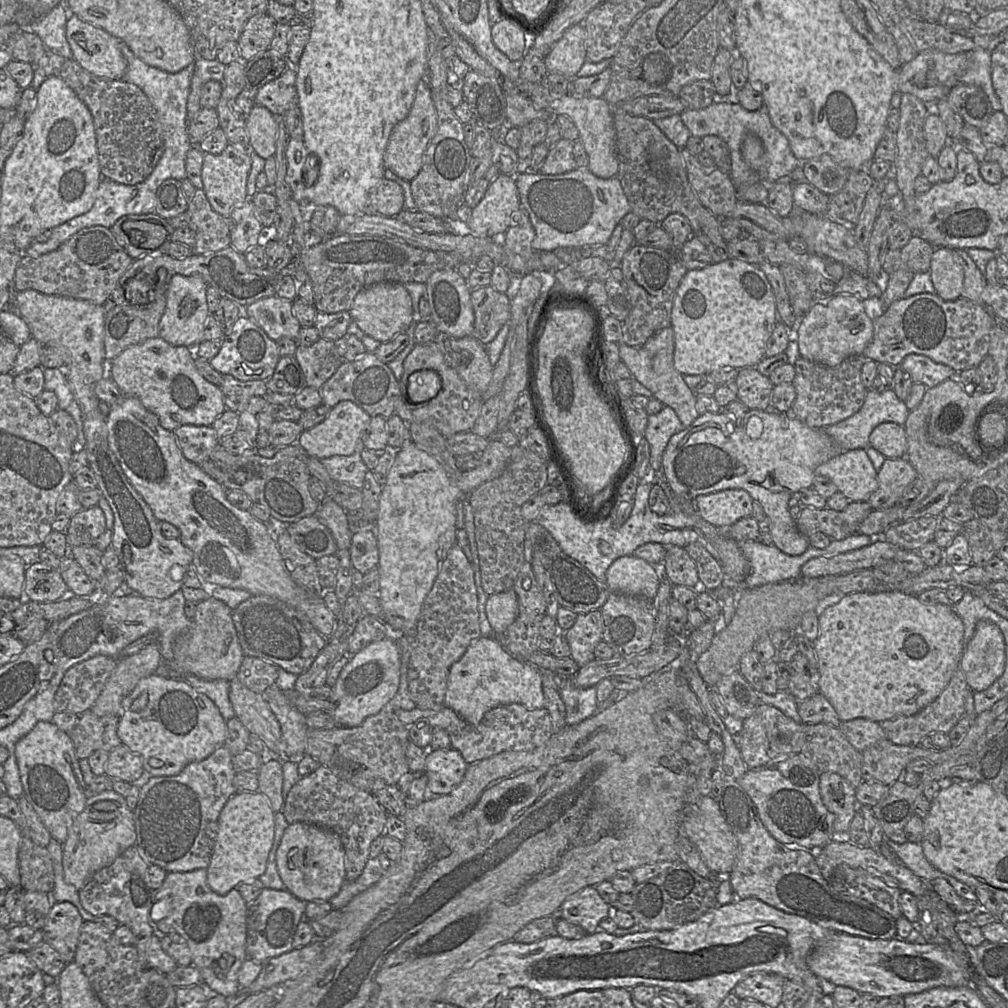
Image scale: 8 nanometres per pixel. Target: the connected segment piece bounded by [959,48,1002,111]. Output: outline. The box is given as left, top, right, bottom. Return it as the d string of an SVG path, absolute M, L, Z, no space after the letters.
M976 48L965 52L966 69L959 77L959 83L975 85L983 89L994 111L1002 111L1002 104L995 93L991 78L991 51Z

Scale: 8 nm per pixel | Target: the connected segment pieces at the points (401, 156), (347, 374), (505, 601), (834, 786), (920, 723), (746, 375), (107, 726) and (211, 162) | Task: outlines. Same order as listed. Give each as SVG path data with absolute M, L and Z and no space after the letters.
M426 78L419 81L412 107L407 117L392 129L384 153L385 169L390 169L398 177L410 182L421 170L424 153L436 134L437 112L431 97L431 90Z
M370 352L357 356L353 361L344 360L335 373L321 386L319 391L322 397L322 404L330 408L342 400L350 400L366 411L371 417L379 415L385 419L395 414L395 404L400 395L399 382L396 380L393 372L387 364L381 362L374 353Z
M509 590L488 595L485 612L494 633L503 633L516 620L519 608L516 592Z
M836 773L821 774L819 786L823 804L835 816L832 841L847 841L845 836L858 811L856 788Z
M958 668L947 687L938 698L912 716L896 716L890 720L878 722L886 738L897 745L917 746L920 741L932 732L949 733L959 719L965 714L965 699L970 688L966 682L964 672Z
M755 367L739 369L736 377L737 397L750 410L771 411L773 384Z
M91 710L79 715L74 729L69 733L76 756L88 759L96 750L112 751L121 743L117 735L119 717L97 716Z
M229 143L221 154L204 153L202 166L203 191L212 208L221 216L228 219L232 209L241 205L246 199L247 182L251 170L251 155L240 145Z

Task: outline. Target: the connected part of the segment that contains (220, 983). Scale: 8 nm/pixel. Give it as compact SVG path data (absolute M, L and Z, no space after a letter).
M207 869L188 872L168 872L162 886L152 892L154 902L150 918L156 928L165 933L178 933L192 954L192 965L201 973L202 984L209 993L236 997L240 992L238 973L248 957L247 917L248 904L238 889L218 895L207 885Z

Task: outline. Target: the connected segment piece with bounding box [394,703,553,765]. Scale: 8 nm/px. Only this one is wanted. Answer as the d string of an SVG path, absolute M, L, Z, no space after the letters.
M512 703L497 706L486 712L477 725L465 721L454 710L443 706L438 710L414 708L394 709L397 718L407 727L417 721L425 721L432 728L443 728L451 739L451 747L459 751L468 765L489 758L504 751L532 751L547 742L552 735L548 710L527 709L522 704Z

